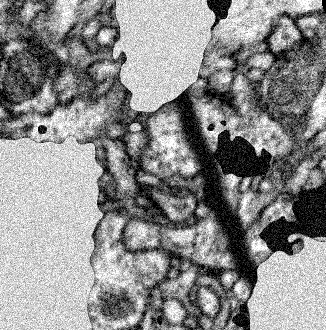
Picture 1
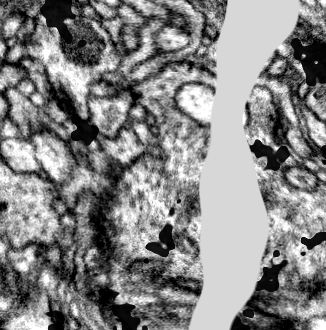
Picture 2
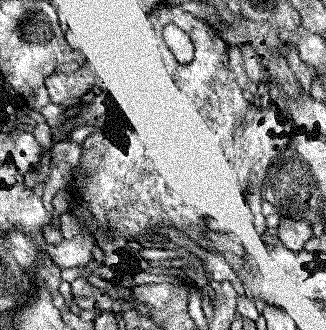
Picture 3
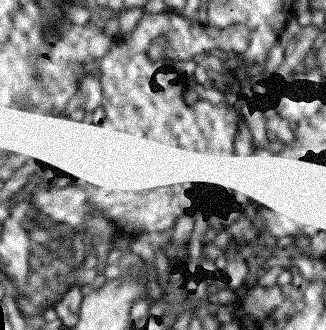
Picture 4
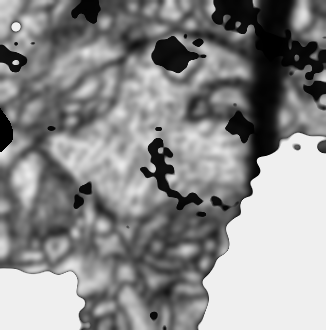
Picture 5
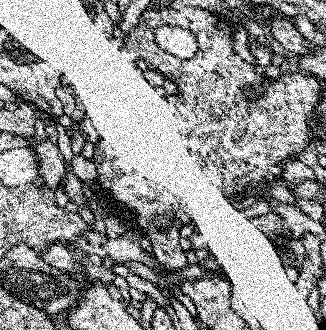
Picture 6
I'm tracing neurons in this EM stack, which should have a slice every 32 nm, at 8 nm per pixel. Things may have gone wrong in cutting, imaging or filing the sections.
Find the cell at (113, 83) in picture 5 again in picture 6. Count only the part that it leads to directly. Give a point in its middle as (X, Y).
(240, 38)

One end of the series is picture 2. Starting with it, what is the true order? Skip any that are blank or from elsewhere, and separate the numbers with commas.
2, 6, 3, 5, 1, 4

